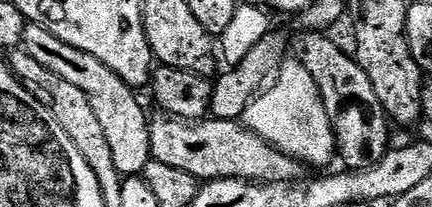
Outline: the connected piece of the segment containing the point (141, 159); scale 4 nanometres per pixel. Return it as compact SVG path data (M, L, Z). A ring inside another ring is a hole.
M27 23L22 35L21 47L25 48L36 62L48 66L52 74L60 74L72 86L80 86L84 94L92 102L92 110L96 110L100 123L104 126L104 135L108 138L108 146L112 146L112 159L116 162L116 170L124 178L134 178L151 163L150 159L150 125L148 115L137 100L135 89L128 87L115 72L108 70L104 62L92 58L92 54L84 54L84 50L76 50L60 38L56 38L48 29L41 28L39 24Z

